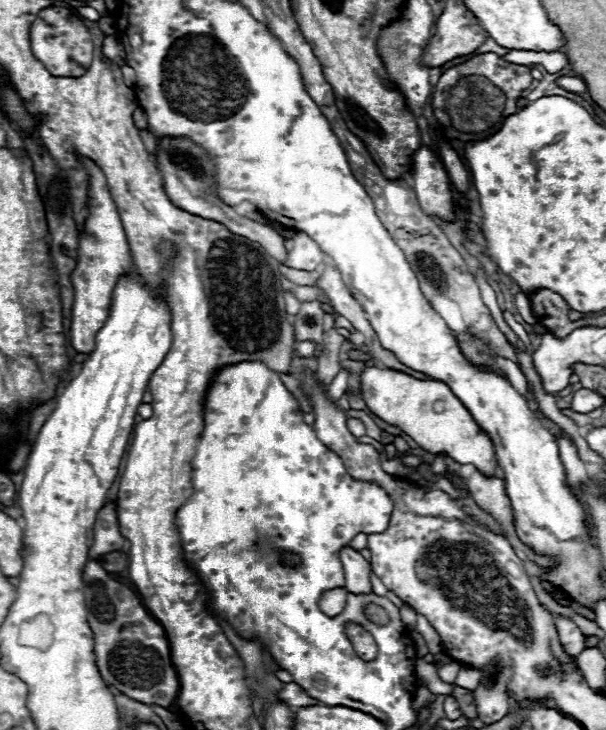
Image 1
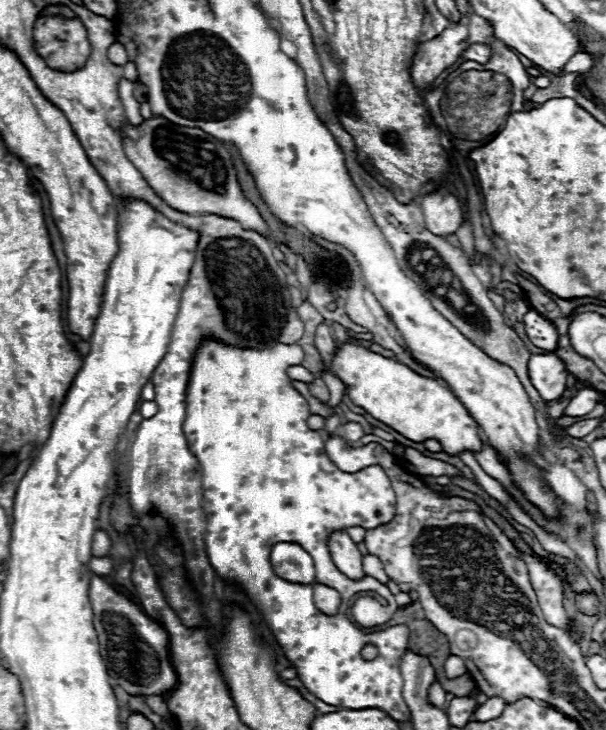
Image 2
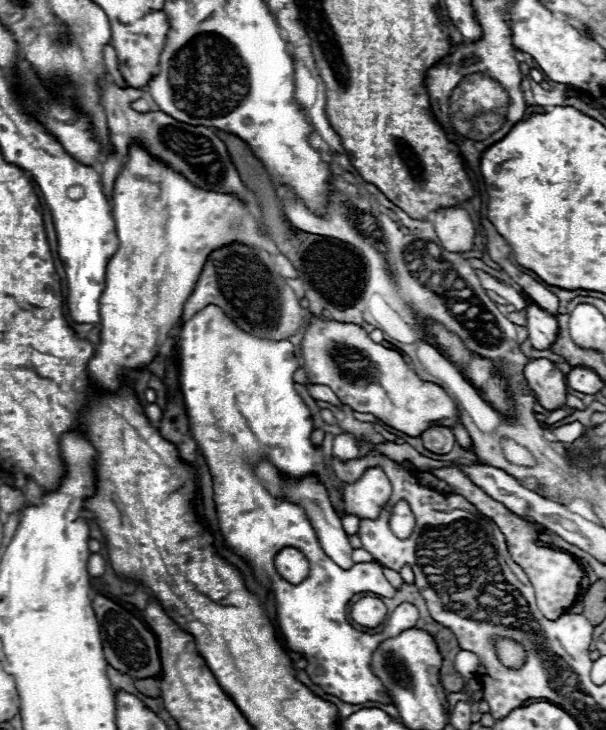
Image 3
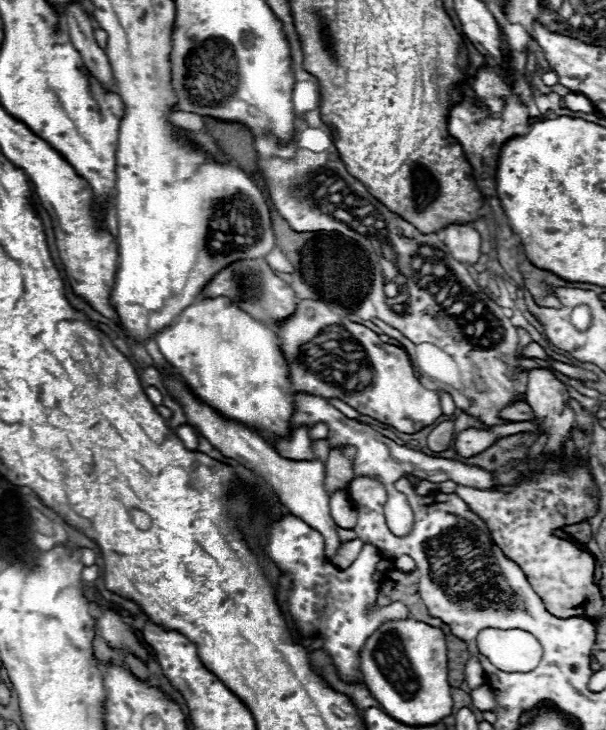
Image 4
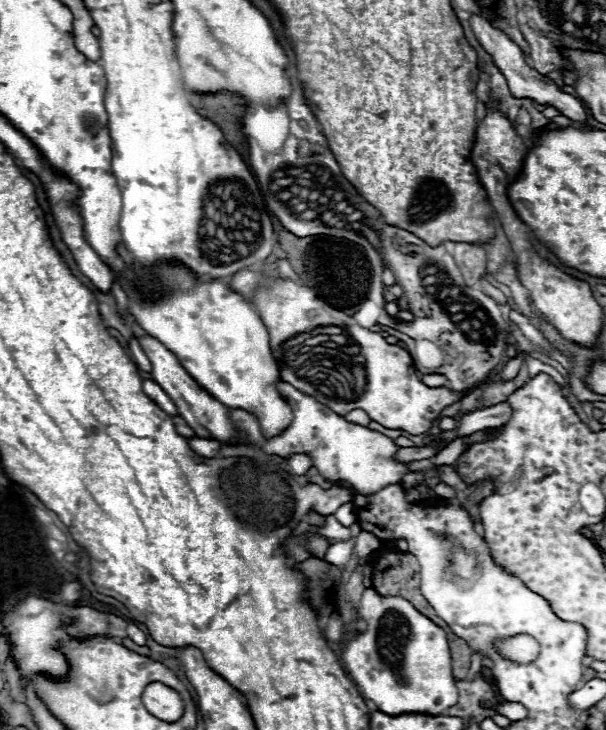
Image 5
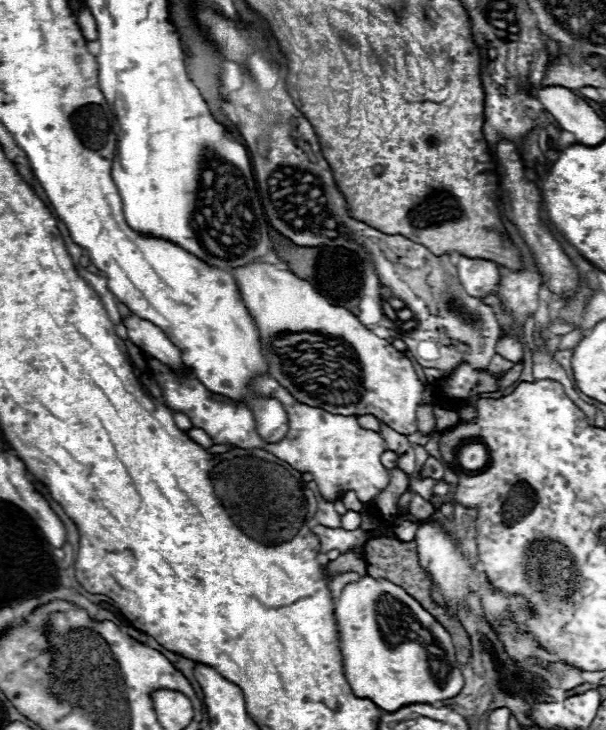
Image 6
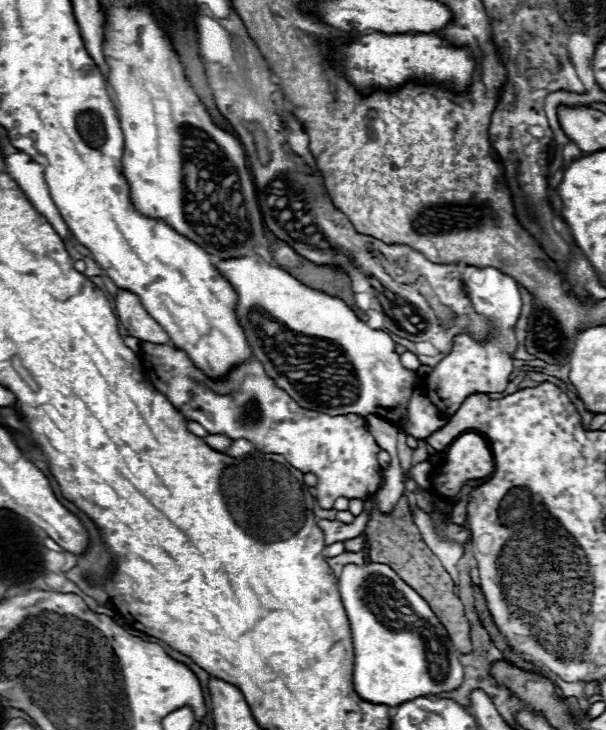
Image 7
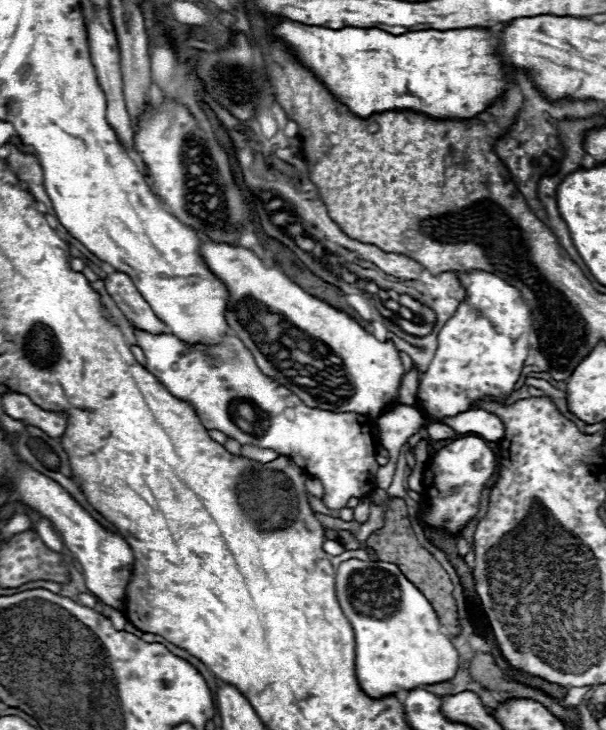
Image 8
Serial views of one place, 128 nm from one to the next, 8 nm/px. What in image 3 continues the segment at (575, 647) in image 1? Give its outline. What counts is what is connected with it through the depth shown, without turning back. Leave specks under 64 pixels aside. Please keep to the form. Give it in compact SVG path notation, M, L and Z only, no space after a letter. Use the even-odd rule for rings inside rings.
M458 466L430 468L428 472L432 472L440 480L446 480L450 484L452 493L464 496L468 502L472 502L478 508L478 512L482 512L484 516L488 516L488 518L492 518L496 522L496 526L506 536L506 544L508 544L508 552L510 552L512 560L518 566L522 566L522 570L528 574L528 578L530 578L530 582L534 586L538 610L544 614L544 618L558 620L566 612L566 608L572 606L572 602L576 598L580 580L584 576L580 564L568 552L562 552L562 550L556 550L556 548L546 548L546 546L536 546L536 536L538 536L536 526L538 524L512 514L504 504L500 504L494 498L490 498L484 490L476 490L478 486Z

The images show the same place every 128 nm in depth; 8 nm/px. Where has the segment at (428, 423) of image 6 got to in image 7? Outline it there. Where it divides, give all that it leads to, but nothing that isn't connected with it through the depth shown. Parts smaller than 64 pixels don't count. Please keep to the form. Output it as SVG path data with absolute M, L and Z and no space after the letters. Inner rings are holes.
M414 390L408 402L408 424L398 426L398 430L406 430L408 434L434 434L446 422L448 418L428 402L428 396L422 390Z

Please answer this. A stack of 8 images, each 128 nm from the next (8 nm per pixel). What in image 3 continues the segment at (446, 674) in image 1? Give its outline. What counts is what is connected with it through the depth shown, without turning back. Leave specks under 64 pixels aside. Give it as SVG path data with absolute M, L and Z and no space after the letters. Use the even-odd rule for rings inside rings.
M462 650L462 652L458 652L456 658L454 658L454 668L456 668L456 672L458 672L460 676L472 678L474 672L476 672L476 668L478 668L478 658L476 658L472 652Z

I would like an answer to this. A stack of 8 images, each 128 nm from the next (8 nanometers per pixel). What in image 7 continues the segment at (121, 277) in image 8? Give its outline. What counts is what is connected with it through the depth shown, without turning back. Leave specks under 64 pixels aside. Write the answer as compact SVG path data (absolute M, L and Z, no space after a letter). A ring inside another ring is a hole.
M120 290L116 298L116 316L122 326L128 330L130 336L138 338L140 342L152 344L170 344L170 336L164 328L144 310L138 296L126 290Z

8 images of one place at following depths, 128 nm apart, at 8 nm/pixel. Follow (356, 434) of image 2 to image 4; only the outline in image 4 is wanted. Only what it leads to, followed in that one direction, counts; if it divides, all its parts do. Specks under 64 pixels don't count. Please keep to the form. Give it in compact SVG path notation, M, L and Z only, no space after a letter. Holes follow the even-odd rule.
M342 446L342 448L332 448L328 458L330 458L330 474L326 476L326 488L332 492L334 488L348 486L348 482L354 476L354 456L356 448L352 446Z

